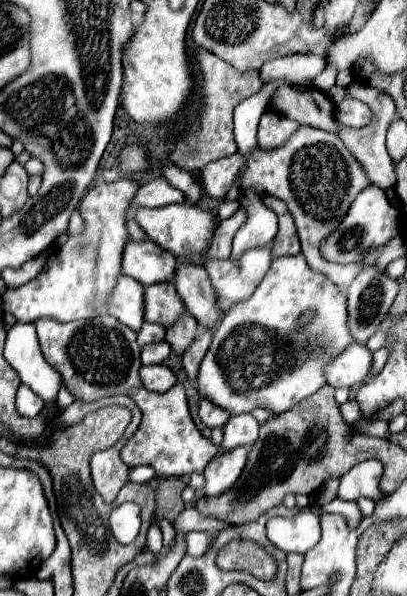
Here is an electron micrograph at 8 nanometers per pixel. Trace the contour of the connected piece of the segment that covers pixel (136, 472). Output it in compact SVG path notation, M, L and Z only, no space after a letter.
M137 466L129 471L129 480L134 483L144 484L155 476L155 471L150 466Z

